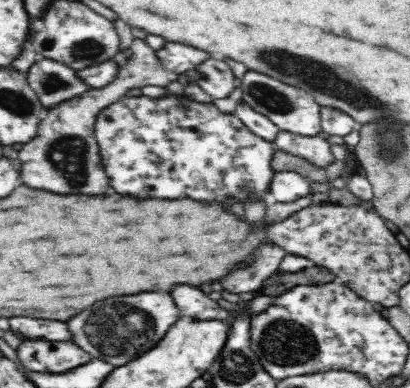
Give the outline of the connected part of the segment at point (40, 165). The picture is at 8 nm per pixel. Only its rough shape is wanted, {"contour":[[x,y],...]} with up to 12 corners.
{"contour":[[134,37],[112,82],[50,109],[22,145],[22,182],[98,196],[108,176],[93,128],[132,88],[167,86]]}

